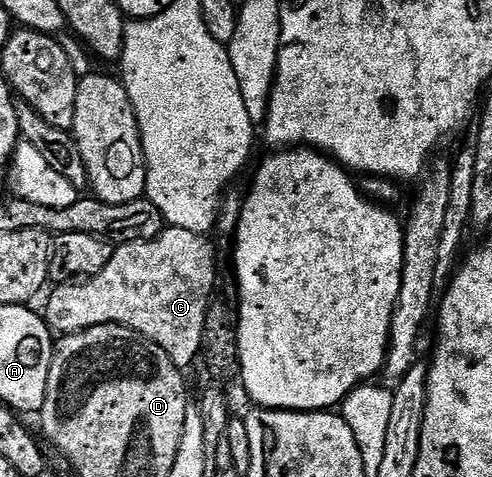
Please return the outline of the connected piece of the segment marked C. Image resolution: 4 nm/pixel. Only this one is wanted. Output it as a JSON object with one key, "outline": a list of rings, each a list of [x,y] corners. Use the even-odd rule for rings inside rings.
{"outline":[[[164,227],[163,233],[152,240],[138,240],[132,244],[120,244],[116,247],[113,258],[109,258],[109,266],[105,266],[105,270],[101,270],[96,276],[84,279],[82,282],[59,282],[55,289],[50,289],[51,297],[47,300],[47,312],[45,311],[45,319],[48,328],[55,334],[70,334],[72,332],[80,332],[81,330],[89,330],[93,326],[101,326],[102,324],[117,324],[120,328],[130,330],[132,333],[138,334],[143,340],[151,340],[157,346],[161,346],[161,350],[165,350],[165,354],[169,354],[169,358],[181,370],[187,370],[187,367],[200,359],[203,351],[203,335],[205,334],[205,318],[207,311],[211,305],[215,292],[215,248],[210,244],[211,241],[206,235],[201,233],[193,233],[192,230],[179,229],[174,227]]]}

